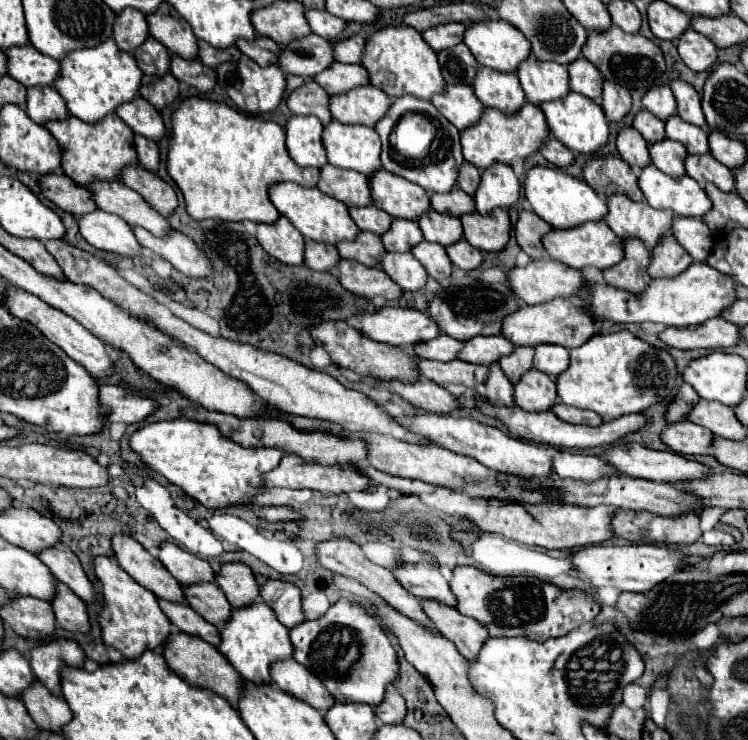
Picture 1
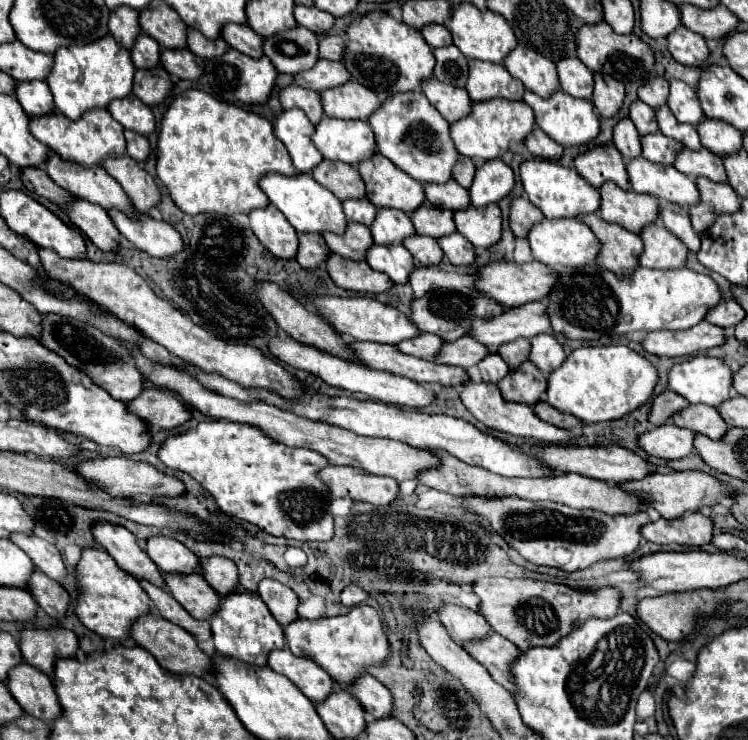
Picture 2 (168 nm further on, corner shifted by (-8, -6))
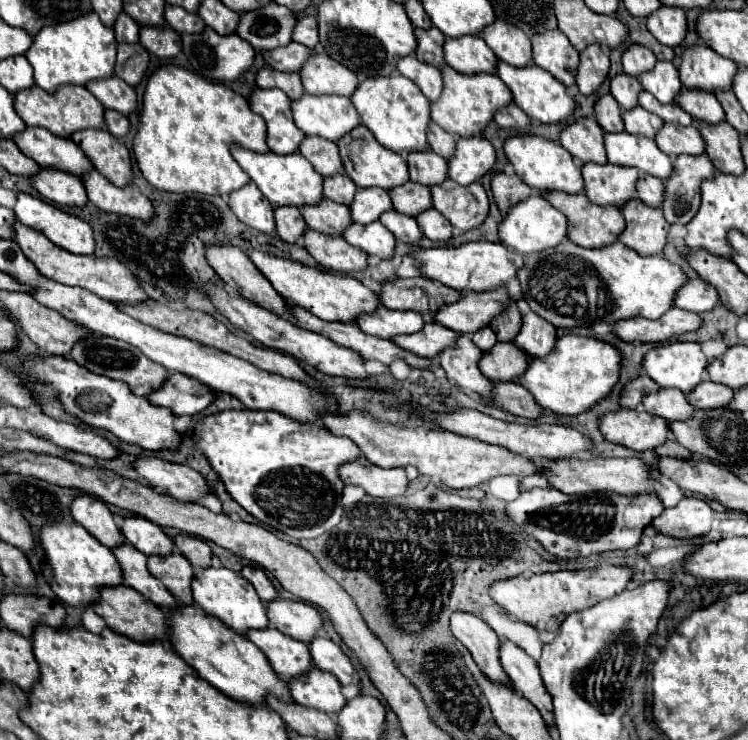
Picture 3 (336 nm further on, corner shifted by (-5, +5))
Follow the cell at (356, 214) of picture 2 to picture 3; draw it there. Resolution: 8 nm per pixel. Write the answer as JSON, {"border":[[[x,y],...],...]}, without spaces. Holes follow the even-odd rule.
{"border":[[[336,173],[334,177],[324,177],[324,191],[322,193],[326,199],[350,205],[352,197],[356,193],[356,185],[354,185],[354,181],[350,181],[350,177]]]}

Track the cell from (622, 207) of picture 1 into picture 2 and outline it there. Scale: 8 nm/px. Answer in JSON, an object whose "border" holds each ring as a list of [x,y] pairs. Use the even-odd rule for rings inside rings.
{"border":[[[613,182],[601,186],[601,218],[611,224],[619,224],[635,234],[649,224],[659,222],[661,204],[655,196],[637,194],[633,190],[621,190]]]}

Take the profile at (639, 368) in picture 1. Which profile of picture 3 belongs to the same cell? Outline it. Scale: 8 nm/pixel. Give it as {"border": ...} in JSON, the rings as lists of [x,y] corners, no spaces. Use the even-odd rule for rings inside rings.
{"border":[[[564,335],[554,343],[554,349],[544,359],[530,359],[526,371],[516,379],[518,385],[534,395],[534,401],[558,415],[580,415],[594,403],[604,399],[620,377],[620,353],[598,339]]]}

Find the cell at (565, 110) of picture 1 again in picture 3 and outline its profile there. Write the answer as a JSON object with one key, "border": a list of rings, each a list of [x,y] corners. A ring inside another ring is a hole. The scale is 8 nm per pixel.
{"border":[[[498,61],[498,73],[496,73],[506,87],[512,93],[512,101],[532,119],[540,121],[540,123],[556,123],[556,121],[564,121],[576,107],[574,99],[566,93],[566,87],[560,81],[554,81],[554,77],[550,77],[550,73],[546,73],[542,67],[538,65],[526,65],[526,67],[512,67],[504,61]]]}

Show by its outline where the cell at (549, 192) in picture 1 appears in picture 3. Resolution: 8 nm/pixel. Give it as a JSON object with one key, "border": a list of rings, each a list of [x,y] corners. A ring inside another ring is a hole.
{"border":[[[520,133],[520,135],[512,135],[504,141],[504,153],[514,167],[514,173],[528,187],[532,187],[536,191],[552,189],[552,191],[564,191],[564,193],[582,193],[582,189],[584,189],[580,167],[574,163],[572,155],[556,141],[548,141],[546,137],[540,137],[540,135]]]}

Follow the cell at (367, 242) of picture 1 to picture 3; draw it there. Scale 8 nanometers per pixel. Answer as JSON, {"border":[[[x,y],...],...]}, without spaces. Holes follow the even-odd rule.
{"border":[[[322,199],[318,205],[306,205],[306,209],[300,209],[300,213],[310,229],[326,235],[342,235],[342,231],[352,223],[348,205],[330,199]]]}

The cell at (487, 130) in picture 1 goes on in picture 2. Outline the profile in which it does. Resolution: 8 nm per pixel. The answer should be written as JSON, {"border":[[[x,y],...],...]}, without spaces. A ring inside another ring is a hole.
{"border":[[[487,100],[481,104],[473,104],[473,110],[467,118],[451,124],[451,138],[459,150],[459,154],[475,160],[475,162],[489,162],[501,158],[509,152],[511,142],[523,144],[525,138],[537,126],[533,110],[525,102],[509,104],[505,100]]]}

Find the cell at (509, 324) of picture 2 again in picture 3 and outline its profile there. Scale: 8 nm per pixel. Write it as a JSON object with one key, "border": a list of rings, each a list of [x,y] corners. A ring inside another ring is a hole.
{"border":[[[490,289],[482,293],[468,291],[454,305],[446,305],[446,309],[438,309],[436,323],[452,329],[454,333],[476,333],[480,327],[490,325],[490,321],[506,307],[510,301],[508,289]]]}

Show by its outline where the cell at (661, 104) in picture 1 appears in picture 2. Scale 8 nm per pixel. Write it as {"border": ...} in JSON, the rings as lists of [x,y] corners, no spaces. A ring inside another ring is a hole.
{"border":[[[655,78],[649,80],[645,86],[639,88],[639,100],[649,104],[651,108],[659,108],[659,106],[667,106],[667,98],[669,98],[669,82],[665,78]]]}

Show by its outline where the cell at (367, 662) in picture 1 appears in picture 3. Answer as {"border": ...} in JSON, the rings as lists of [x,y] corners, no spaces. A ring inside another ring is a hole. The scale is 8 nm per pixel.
{"border":[[[278,597],[276,601],[266,603],[268,625],[298,639],[298,641],[312,641],[312,637],[322,629],[322,617],[318,609],[304,601],[290,601]]]}

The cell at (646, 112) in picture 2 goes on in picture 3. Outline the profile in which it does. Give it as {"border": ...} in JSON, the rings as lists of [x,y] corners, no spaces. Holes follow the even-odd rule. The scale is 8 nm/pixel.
{"border":[[[620,73],[610,79],[610,93],[624,111],[634,109],[638,105],[640,89],[642,89],[640,81],[636,77],[626,75],[626,73]]]}

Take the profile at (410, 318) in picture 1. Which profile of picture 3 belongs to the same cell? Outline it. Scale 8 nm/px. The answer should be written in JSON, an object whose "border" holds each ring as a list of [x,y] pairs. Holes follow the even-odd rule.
{"border":[[[246,249],[244,251],[250,261],[258,267],[258,271],[272,283],[272,287],[288,301],[294,305],[310,311],[312,315],[326,319],[326,321],[356,321],[360,313],[372,313],[376,307],[380,307],[378,295],[364,287],[360,281],[344,275],[344,273],[332,273],[316,267],[308,267],[300,261],[286,259],[286,257],[274,257],[264,251],[256,249]]]}

